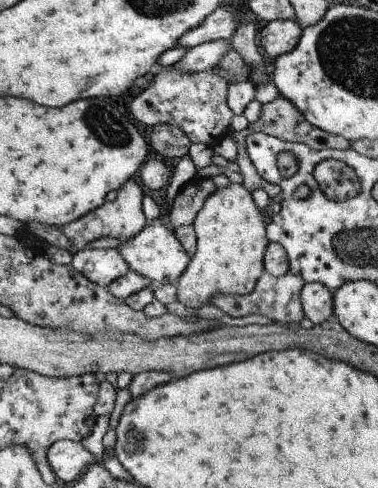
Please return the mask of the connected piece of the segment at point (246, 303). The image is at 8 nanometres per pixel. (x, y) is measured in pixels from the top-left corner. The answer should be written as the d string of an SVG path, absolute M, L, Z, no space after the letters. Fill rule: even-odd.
M264 272L257 281L255 288L246 295L228 295L215 293L208 304L217 306L223 310L228 317L239 318L249 314L263 314L283 325L297 325L303 320L304 310L300 301L300 292L304 285L303 278L291 272L285 273L282 277L276 277Z

